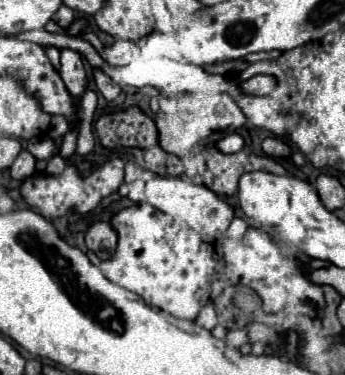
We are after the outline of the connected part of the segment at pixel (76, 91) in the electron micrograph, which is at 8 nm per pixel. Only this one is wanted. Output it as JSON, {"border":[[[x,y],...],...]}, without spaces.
{"border":[[[61,50],[61,70],[59,70],[71,98],[79,102],[79,98],[87,92],[87,70],[81,62],[81,54],[73,50]]]}

